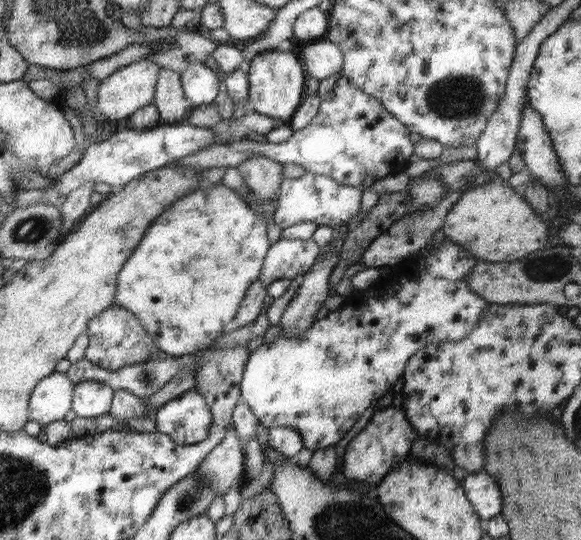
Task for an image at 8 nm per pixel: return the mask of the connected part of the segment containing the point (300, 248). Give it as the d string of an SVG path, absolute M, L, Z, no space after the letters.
M280 239L273 244L266 257L262 276L258 279L266 286L278 279L294 279L313 268L322 251L310 240Z

